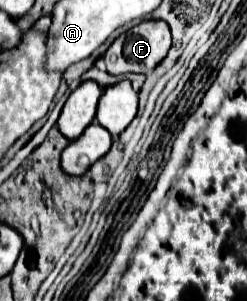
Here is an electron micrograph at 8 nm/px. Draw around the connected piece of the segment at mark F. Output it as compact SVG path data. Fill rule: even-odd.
M162 20L140 22L138 26L130 28L126 34L118 36L112 42L112 46L106 50L104 60L106 60L108 72L110 74L126 74L126 72L148 74L164 60L164 56L170 50L170 44L172 44L172 38L170 38L170 28L166 22L162 22Z

